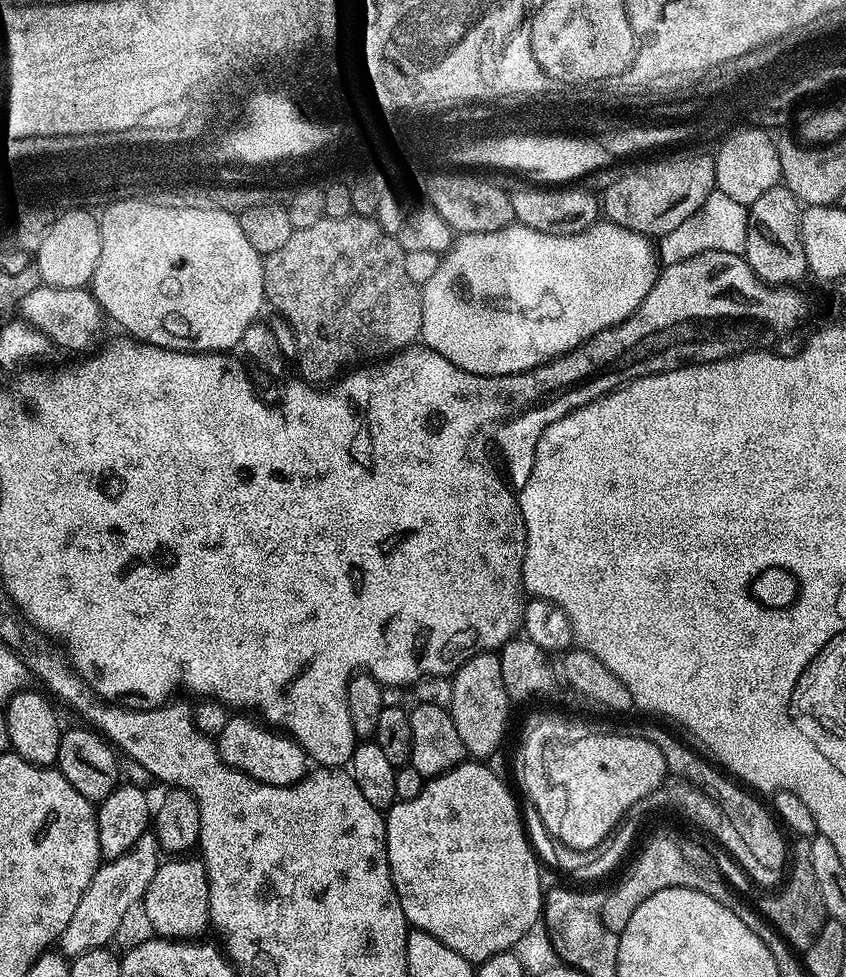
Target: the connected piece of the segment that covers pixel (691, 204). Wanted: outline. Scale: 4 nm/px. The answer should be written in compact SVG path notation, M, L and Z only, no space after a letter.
M711 155L656 160L633 172L622 173L602 195L602 212L609 224L617 224L640 236L659 238L696 215L708 195L715 191L716 161Z

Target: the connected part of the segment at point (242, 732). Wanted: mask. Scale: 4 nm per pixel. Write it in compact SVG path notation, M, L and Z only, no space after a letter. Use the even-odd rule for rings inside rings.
M252 714L229 715L226 726L222 726L215 742L226 766L245 772L247 776L263 784L290 786L304 779L310 771L308 756L297 740Z

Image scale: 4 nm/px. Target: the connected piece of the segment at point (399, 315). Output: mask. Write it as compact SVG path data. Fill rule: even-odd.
M355 214L346 218L324 218L314 226L306 229L293 231L290 242L282 246L282 250L274 250L264 260L264 298L273 308L273 313L279 314L288 321L293 328L294 338L297 339L298 354L296 360L300 364L300 372L305 381L313 386L324 386L327 380L335 381L341 374L355 369L357 366L368 366L373 362L383 362L389 356L395 356L398 352L403 352L406 348L411 348L421 339L422 330L422 302L420 301L421 289L410 282L406 274L406 258L400 248L400 241L393 233L384 232L382 226L376 223L375 219L367 216L357 216Z

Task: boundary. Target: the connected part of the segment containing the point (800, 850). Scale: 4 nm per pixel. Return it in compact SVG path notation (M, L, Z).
M796 838L793 841L790 844L788 881L784 885L781 883L773 896L766 897L760 906L758 905L758 912L780 934L787 945L793 949L797 948L796 950L803 950L812 945L818 930L824 925L826 913L822 906L822 893L818 890L818 881L814 875L814 865L810 863L811 839Z

